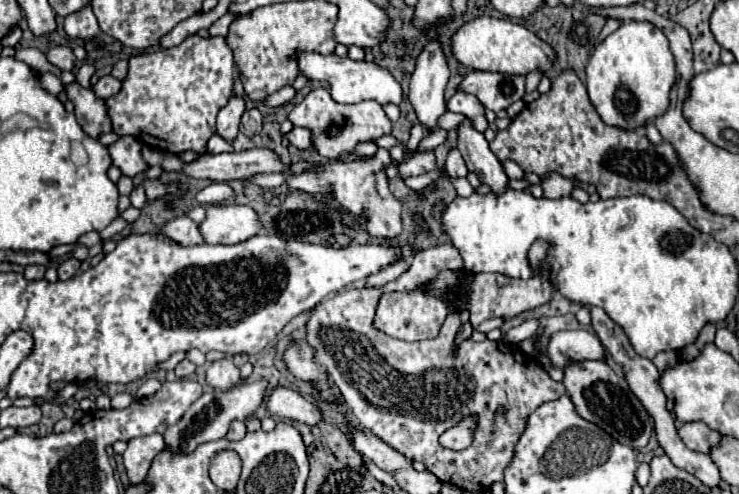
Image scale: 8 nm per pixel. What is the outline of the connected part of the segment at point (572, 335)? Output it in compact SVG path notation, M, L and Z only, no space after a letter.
M588 330L558 332L550 338L548 360L554 368L564 370L572 362L584 360L606 360L606 350L596 334Z

